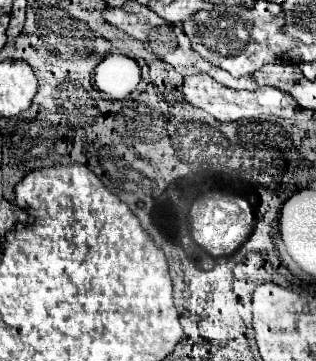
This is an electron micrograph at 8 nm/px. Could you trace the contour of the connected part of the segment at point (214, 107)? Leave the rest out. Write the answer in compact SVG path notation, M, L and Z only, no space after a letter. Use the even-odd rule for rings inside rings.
M194 74L194 76L184 78L182 80L182 94L184 94L186 102L190 102L196 108L206 110L208 114L212 114L220 122L236 122L236 120L242 120L242 118L256 118L256 116L262 116L262 114L292 118L300 112L300 108L292 100L292 96L288 96L286 92L280 92L278 88L258 88L258 90L236 92L236 90L222 86L220 82L216 82L208 74Z

